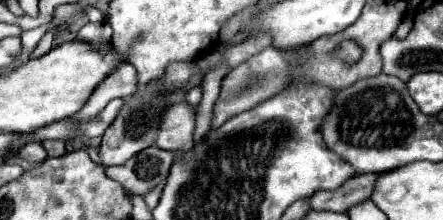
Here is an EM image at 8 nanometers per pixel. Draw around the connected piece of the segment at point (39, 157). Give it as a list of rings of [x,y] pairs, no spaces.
[[[30,142],[30,144],[22,146],[18,150],[18,156],[24,158],[26,162],[42,162],[42,160],[46,160],[46,152],[42,150],[42,146],[38,142]]]

